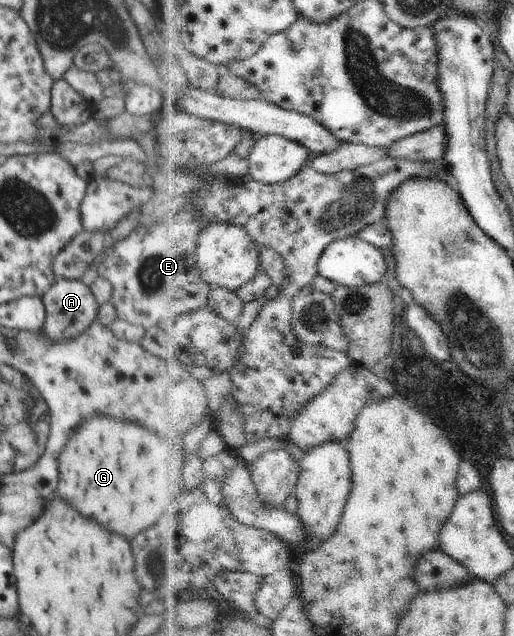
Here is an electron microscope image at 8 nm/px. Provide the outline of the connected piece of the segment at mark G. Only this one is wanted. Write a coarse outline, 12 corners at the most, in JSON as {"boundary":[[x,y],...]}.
{"boundary":[[106,415],[74,428],[58,494],[134,538],[185,490],[186,440]]}

